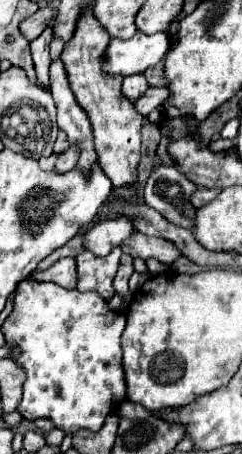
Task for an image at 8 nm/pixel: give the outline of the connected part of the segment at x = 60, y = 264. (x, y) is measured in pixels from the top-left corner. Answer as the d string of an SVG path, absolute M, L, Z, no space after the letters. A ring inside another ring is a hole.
M65 257L59 259L55 265L51 265L47 271L35 271L35 281L53 281L65 289L77 289L77 271L75 271L75 259Z

